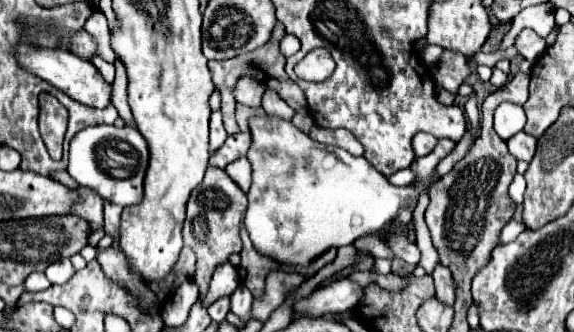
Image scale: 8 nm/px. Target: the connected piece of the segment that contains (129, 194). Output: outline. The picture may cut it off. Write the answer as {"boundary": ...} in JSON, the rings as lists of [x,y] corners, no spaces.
{"boundary":[[[91,126],[81,130],[71,140],[69,150],[69,168],[71,178],[79,182],[79,186],[89,186],[101,198],[111,200],[121,206],[133,206],[143,200],[143,178],[149,166],[149,148],[145,138],[137,128],[125,126]]]}

